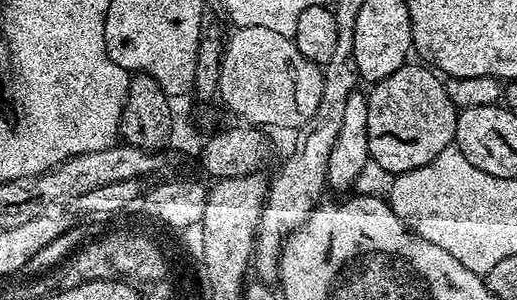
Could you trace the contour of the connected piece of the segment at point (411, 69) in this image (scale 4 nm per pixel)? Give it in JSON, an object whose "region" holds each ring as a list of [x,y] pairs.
{"region":[[[408,62],[369,89],[368,150],[371,160],[393,174],[416,170],[454,143],[459,109],[446,93],[443,77],[425,63]]]}

